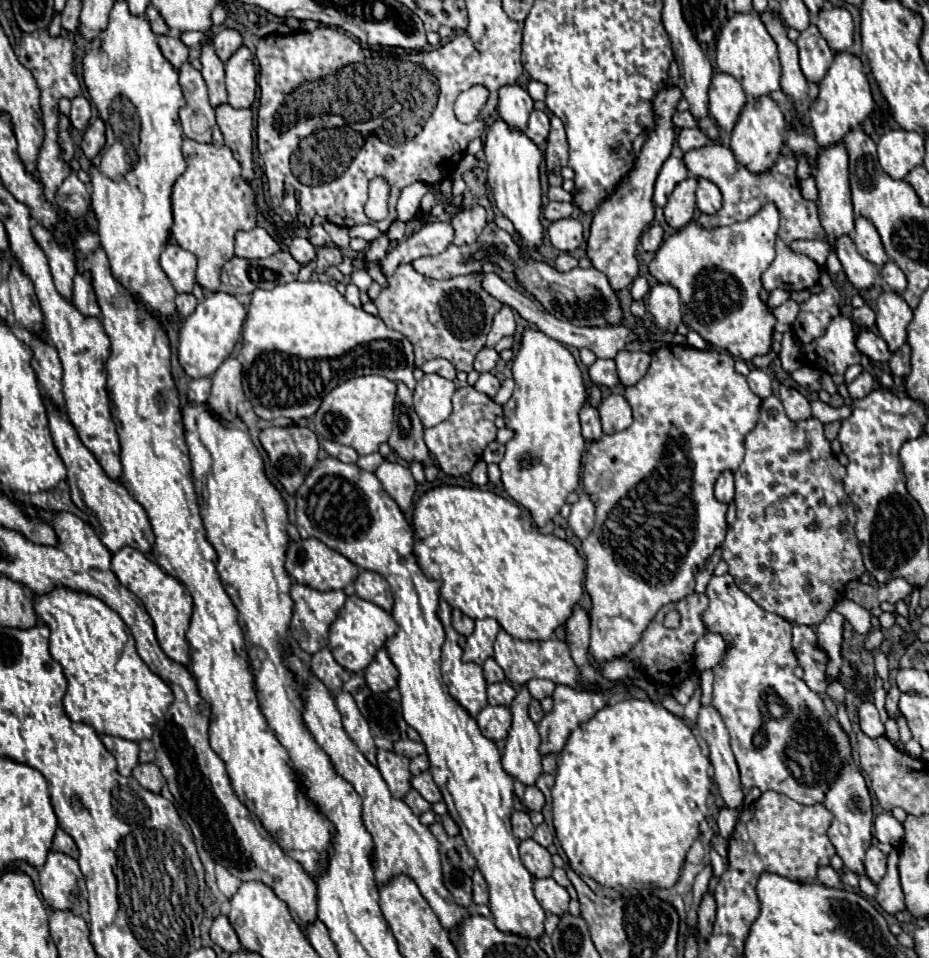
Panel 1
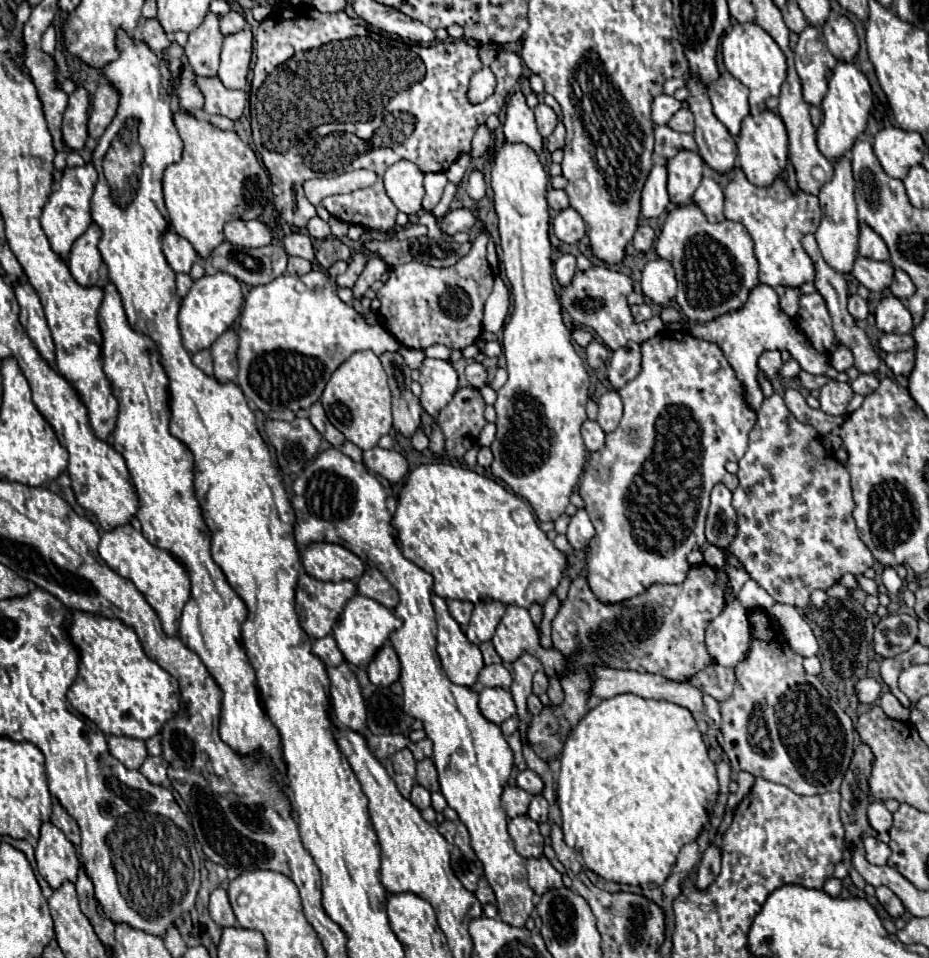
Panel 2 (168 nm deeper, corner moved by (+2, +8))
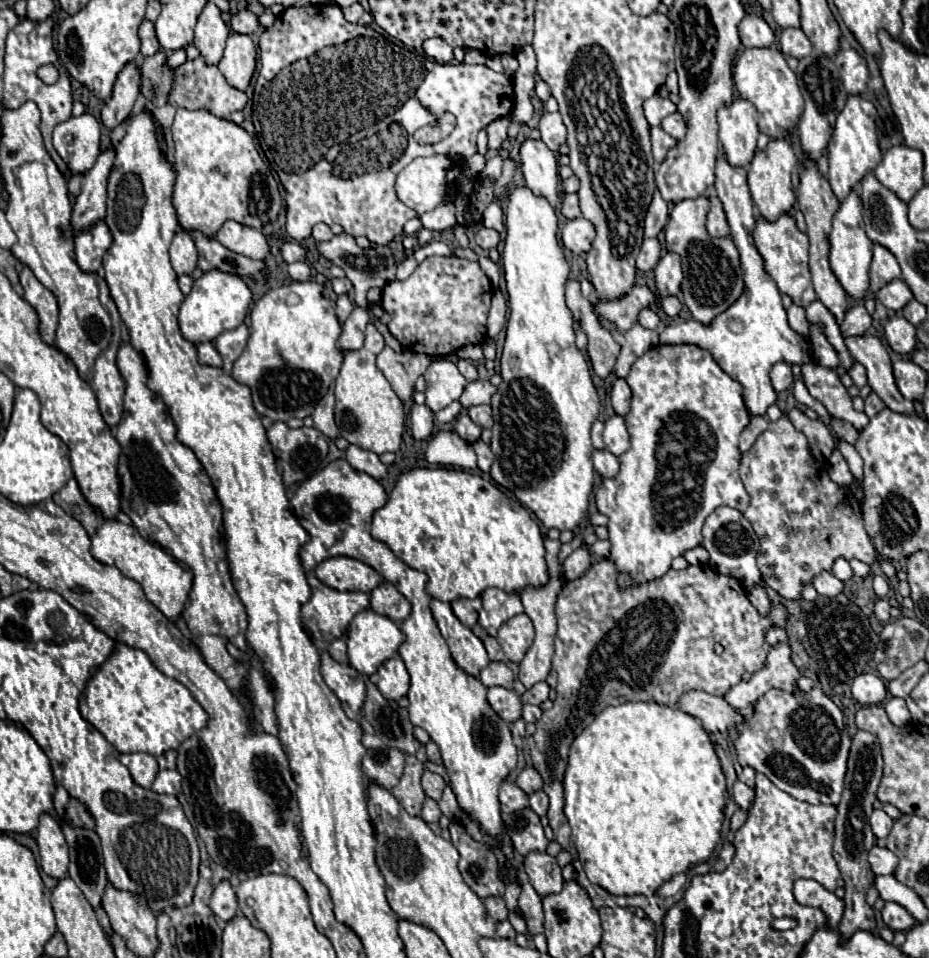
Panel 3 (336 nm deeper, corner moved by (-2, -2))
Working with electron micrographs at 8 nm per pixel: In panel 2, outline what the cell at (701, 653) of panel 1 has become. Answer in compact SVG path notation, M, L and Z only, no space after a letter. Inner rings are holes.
M738 600L730 602L724 612L712 620L706 630L706 646L712 658L726 668L738 666L746 658L752 640L752 626L746 608Z

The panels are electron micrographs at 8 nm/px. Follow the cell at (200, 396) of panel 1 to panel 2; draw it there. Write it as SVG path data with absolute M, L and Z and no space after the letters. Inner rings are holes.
M200 350L200 352L194 352L192 354L192 362L206 374L212 374L212 356L210 356L210 350Z

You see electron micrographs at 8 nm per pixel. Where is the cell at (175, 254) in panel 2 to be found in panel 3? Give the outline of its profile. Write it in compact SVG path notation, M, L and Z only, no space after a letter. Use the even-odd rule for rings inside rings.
M180 230L172 244L170 244L170 260L172 260L172 266L176 270L176 274L188 274L192 276L194 268L196 268L196 260L198 260L198 254L196 254L196 246L192 242L192 236L184 230Z

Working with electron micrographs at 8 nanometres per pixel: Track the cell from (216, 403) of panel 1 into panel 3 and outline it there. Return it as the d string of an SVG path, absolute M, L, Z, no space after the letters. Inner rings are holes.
M244 324L238 326L238 328L234 328L234 330L222 332L214 340L214 346L216 346L218 354L222 356L222 370L226 374L232 372L232 364L242 354L242 348L246 346L246 340L248 340L248 328Z

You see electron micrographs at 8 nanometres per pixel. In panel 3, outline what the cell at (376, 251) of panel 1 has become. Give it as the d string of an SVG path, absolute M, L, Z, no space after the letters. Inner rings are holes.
M340 294L338 296L338 300L336 300L336 316L338 316L338 320L340 322L344 322L346 320L346 316L352 312L352 300L350 300L350 296L348 294Z

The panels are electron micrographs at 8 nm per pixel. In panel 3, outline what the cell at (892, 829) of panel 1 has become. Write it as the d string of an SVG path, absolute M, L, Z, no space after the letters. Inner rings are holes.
M876 808L872 812L872 818L870 818L870 824L872 824L872 832L878 836L878 838L886 838L894 826L892 818L882 810L882 808Z

